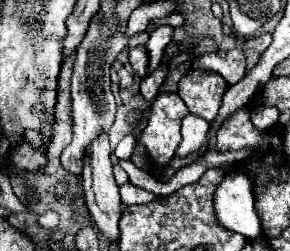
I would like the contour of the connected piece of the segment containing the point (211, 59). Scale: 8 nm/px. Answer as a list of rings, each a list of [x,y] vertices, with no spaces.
[[[218,50],[218,52],[204,54],[194,62],[194,68],[218,72],[226,78],[228,84],[236,84],[246,74],[246,62],[242,50],[230,50],[230,52]]]

